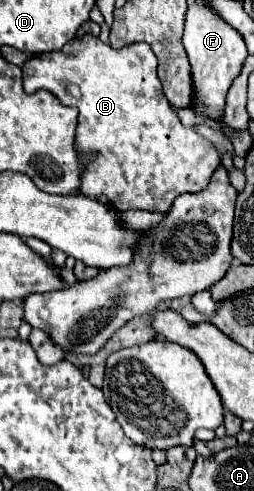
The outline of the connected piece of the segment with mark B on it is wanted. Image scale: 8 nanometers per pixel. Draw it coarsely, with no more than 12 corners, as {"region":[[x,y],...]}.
{"region":[[148,43],[22,67],[78,107],[78,193],[166,213],[222,165]]}

